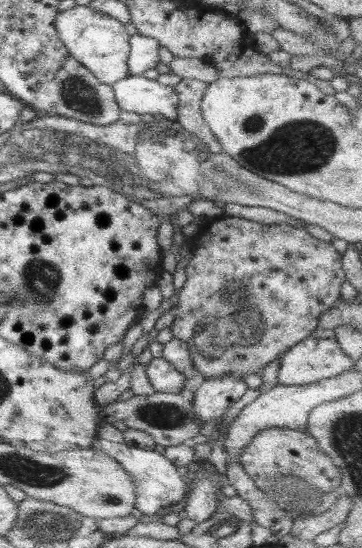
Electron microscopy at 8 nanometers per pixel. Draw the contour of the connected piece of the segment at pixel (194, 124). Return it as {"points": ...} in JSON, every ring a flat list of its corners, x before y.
{"points":[[195,78,180,81,174,90,178,97,177,120,179,126,191,135,198,136,210,149,210,152,223,152,220,141,213,135,204,117,201,115,202,97,210,82,202,82]]}

